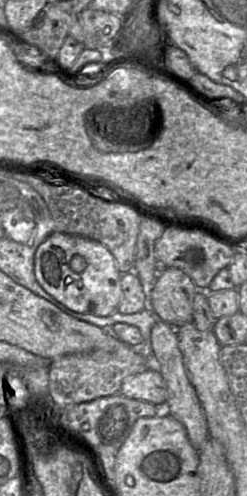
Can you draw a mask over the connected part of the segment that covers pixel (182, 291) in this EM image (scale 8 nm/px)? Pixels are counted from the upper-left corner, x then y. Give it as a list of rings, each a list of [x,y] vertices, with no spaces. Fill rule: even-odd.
[[[161,267],[150,294],[150,308],[171,326],[193,322],[193,300],[200,290],[175,267]]]

